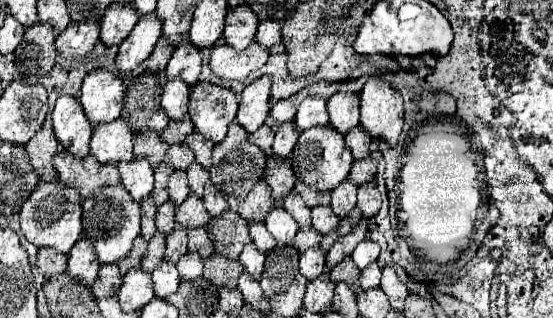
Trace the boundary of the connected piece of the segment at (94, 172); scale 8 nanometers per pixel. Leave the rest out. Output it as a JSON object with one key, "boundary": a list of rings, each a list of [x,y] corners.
{"boundary":[[[61,149],[53,157],[53,167],[57,169],[59,181],[67,187],[79,189],[79,195],[83,199],[93,197],[93,193],[99,187],[119,183],[117,167],[115,165],[97,165],[97,161],[93,161],[91,155],[85,157],[85,161],[77,161],[77,159],[73,159],[71,153],[65,153],[65,149]]]}

